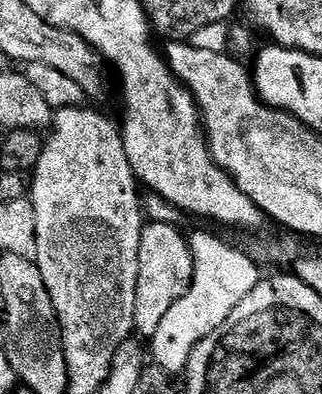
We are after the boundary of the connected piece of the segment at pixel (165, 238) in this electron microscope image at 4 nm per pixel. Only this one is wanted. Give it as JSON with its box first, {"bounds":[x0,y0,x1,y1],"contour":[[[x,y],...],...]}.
{"bounds":[135,221,193,336],"contour":[[[146,221],[139,240],[139,284],[135,292],[135,326],[138,335],[152,336],[163,316],[193,285],[193,250],[189,238],[171,224]]]}

